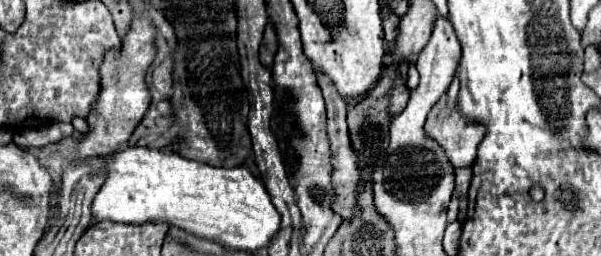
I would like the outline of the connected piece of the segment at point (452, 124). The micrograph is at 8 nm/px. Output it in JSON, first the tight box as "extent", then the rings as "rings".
{"extent":[424,95,484,169],"rings":[[[446,95],[440,97],[430,111],[424,131],[444,149],[454,169],[470,167],[474,163],[476,149],[484,137],[482,125],[472,125],[458,113],[458,109],[446,109]]]}

